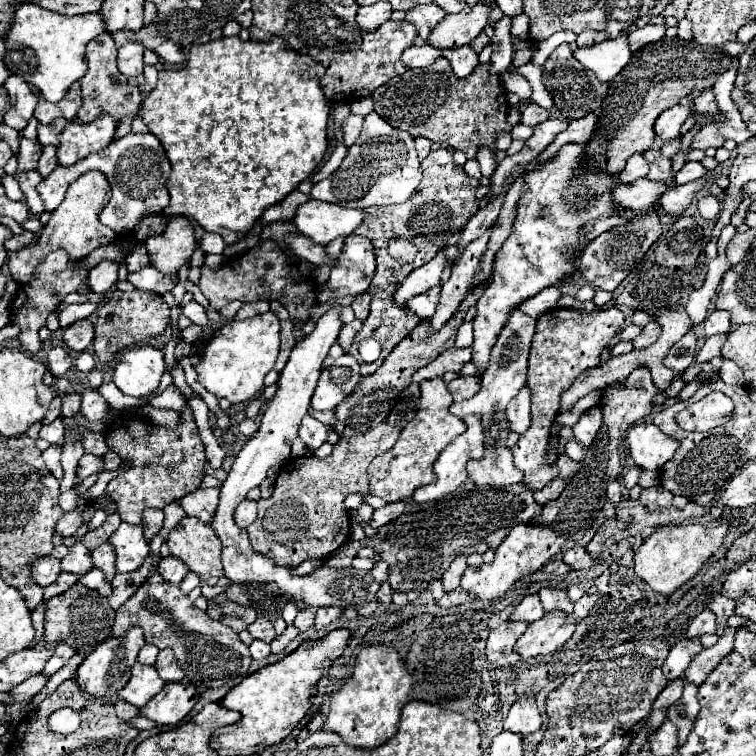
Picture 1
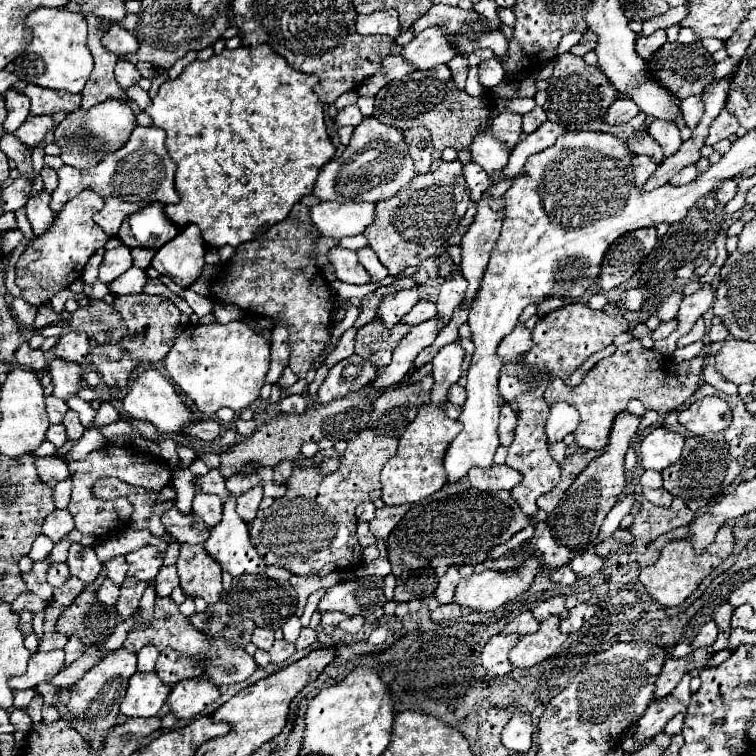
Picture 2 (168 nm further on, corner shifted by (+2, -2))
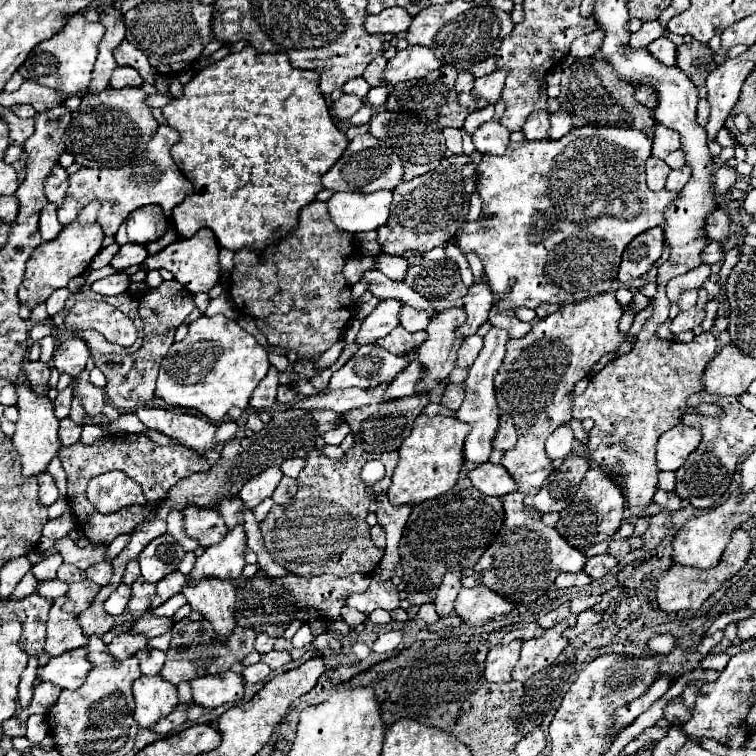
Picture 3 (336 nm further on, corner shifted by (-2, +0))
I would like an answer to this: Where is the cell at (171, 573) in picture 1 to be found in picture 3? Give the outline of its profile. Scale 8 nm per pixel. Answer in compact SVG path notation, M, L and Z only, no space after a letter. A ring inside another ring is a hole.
M175 570L175 574L167 574L167 578L163 578L163 580L157 582L157 596L153 598L151 606L157 608L163 602L167 602L171 596L179 594L181 588L183 588L183 584L185 584L185 576L181 572Z

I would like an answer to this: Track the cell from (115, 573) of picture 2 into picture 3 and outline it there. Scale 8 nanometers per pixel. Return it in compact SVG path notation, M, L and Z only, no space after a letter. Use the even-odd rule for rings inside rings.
M137 560L129 562L129 564L125 566L125 576L123 576L123 582L125 582L127 586L131 586L131 584L133 584L139 576L141 576L141 574L139 574L139 562L137 562Z

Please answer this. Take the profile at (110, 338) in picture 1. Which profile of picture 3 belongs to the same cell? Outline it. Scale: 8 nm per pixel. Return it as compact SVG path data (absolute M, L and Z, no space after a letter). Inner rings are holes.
M175 280L163 282L161 286L157 286L153 290L147 290L141 296L139 316L143 320L143 330L145 330L141 348L135 354L107 358L105 366L101 364L103 358L97 360L97 368L101 368L101 372L107 378L105 394L115 408L121 408L125 412L133 412L135 408L143 406L155 394L155 380L157 380L157 374L159 374L161 360L167 354L169 346L173 344L177 326L185 322L185 318L193 312L193 308L195 308L193 296L187 290L183 290L183 286Z

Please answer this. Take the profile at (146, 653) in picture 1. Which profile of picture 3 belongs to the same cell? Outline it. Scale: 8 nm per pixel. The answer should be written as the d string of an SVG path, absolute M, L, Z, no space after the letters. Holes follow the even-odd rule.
M143 648L135 654L141 662L141 672L147 674L147 676L153 676L153 674L159 674L163 662L165 662L165 652L157 650L157 648Z

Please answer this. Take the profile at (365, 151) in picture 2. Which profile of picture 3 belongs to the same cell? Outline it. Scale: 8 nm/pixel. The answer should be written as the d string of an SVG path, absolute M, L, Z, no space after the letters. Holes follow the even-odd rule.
M371 134L355 136L341 158L331 166L331 170L321 178L323 186L333 192L379 192L379 190L395 190L395 186L403 178L403 162L399 154L387 146L383 140L375 140Z

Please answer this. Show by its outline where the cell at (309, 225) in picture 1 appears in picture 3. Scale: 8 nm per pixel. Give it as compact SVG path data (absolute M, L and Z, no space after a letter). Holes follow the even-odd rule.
M379 190L373 194L337 192L327 200L329 216L345 232L371 232L383 226L389 218L391 192Z

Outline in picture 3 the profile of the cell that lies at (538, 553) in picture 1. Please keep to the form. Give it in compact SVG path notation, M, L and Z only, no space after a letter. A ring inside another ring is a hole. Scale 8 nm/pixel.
M483 584L475 588L461 588L455 600L455 614L471 626L481 626L499 614L511 612L513 608L513 602L499 594L493 594L493 590L487 590Z

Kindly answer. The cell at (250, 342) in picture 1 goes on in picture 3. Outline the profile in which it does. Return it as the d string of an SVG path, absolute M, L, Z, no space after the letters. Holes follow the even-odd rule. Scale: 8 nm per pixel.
M201 316L199 320L189 324L189 332L181 342L175 342L169 352L165 354L157 378L157 390L155 396L163 398L167 406L179 406L179 408L195 408L203 416L207 416L211 422L221 422L229 408L247 408L249 398L253 390L259 386L259 382L265 378L269 370L269 354L267 350L247 332L243 330L235 320L227 316Z

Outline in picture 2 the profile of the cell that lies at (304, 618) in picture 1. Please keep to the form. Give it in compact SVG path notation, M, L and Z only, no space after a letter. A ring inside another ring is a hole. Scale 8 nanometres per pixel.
M303 628L303 630L301 630L301 636L299 636L297 642L295 642L295 648L297 648L297 650L311 648L315 642L317 642L317 632L315 632L313 628Z

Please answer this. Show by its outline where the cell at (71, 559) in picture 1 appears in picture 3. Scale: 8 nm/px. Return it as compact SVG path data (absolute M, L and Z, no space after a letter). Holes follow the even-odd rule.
M99 562L99 564L93 564L85 570L87 578L93 580L95 584L99 586L105 586L109 580L111 580L111 564L109 562Z

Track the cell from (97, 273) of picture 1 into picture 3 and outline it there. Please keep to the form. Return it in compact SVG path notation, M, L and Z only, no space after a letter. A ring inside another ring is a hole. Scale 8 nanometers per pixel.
M125 244L119 248L119 252L113 256L111 266L115 270L127 270L135 264L141 264L147 258L147 250L141 244Z

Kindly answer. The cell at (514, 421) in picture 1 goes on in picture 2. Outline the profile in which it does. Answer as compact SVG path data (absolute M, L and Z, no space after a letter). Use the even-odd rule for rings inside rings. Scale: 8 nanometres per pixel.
M509 404L501 406L501 418L499 418L499 438L503 446L509 446L513 442L513 434L515 434L515 424L517 424L517 416L511 410Z

